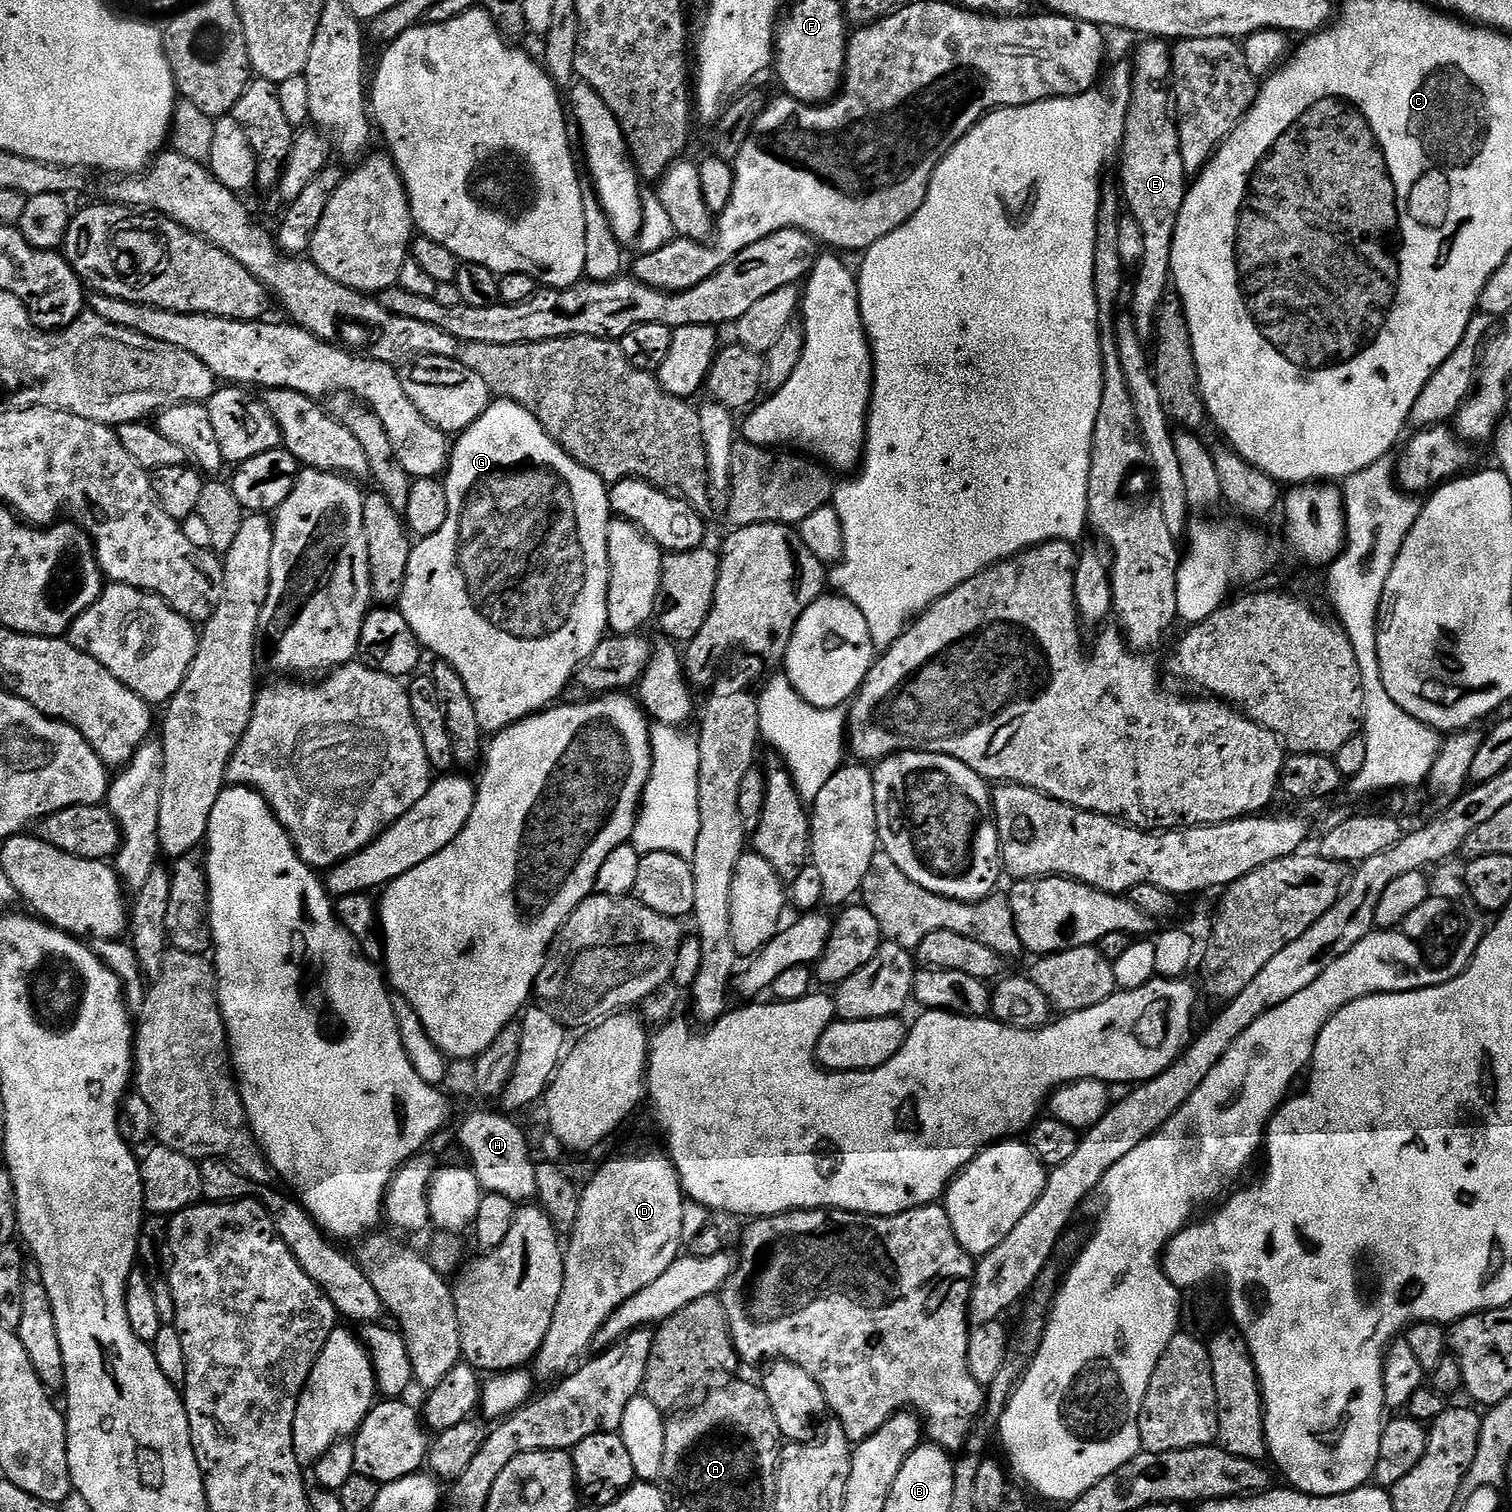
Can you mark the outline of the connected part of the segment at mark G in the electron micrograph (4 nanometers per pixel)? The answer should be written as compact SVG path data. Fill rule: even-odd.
M496 398L488 405L488 409L478 417L475 422L466 429L465 432L459 433L455 437L454 443L450 448L448 458L448 466L442 476L444 489L446 490L446 499L450 502L450 514L446 514L446 523L442 526L442 530L438 530L438 534L430 534L423 537L419 542L413 543L412 546L412 563L406 570L406 582L404 583L404 595L402 597L402 611L406 622L412 625L412 629L418 634L418 639L425 649L428 648L443 663L454 666L454 670L458 670L458 674L462 674L462 682L466 682L466 690L470 690L470 698L474 702L474 710L478 710L478 722L484 727L485 733L495 734L504 728L509 728L512 724L516 724L519 720L524 720L534 712L543 712L545 708L555 705L557 701L565 695L566 689L573 683L576 672L585 660L590 658L590 654L594 654L594 650L600 645L600 641L604 639L609 631L608 627L608 521L610 519L610 509L608 507L608 489L609 485L598 474L594 474L586 466L582 466L570 454L566 454L566 450L558 442L554 442L554 438L550 438L550 434L540 425L538 418L534 418L534 414L530 414L530 410L526 410L520 404L516 404L512 400Z

